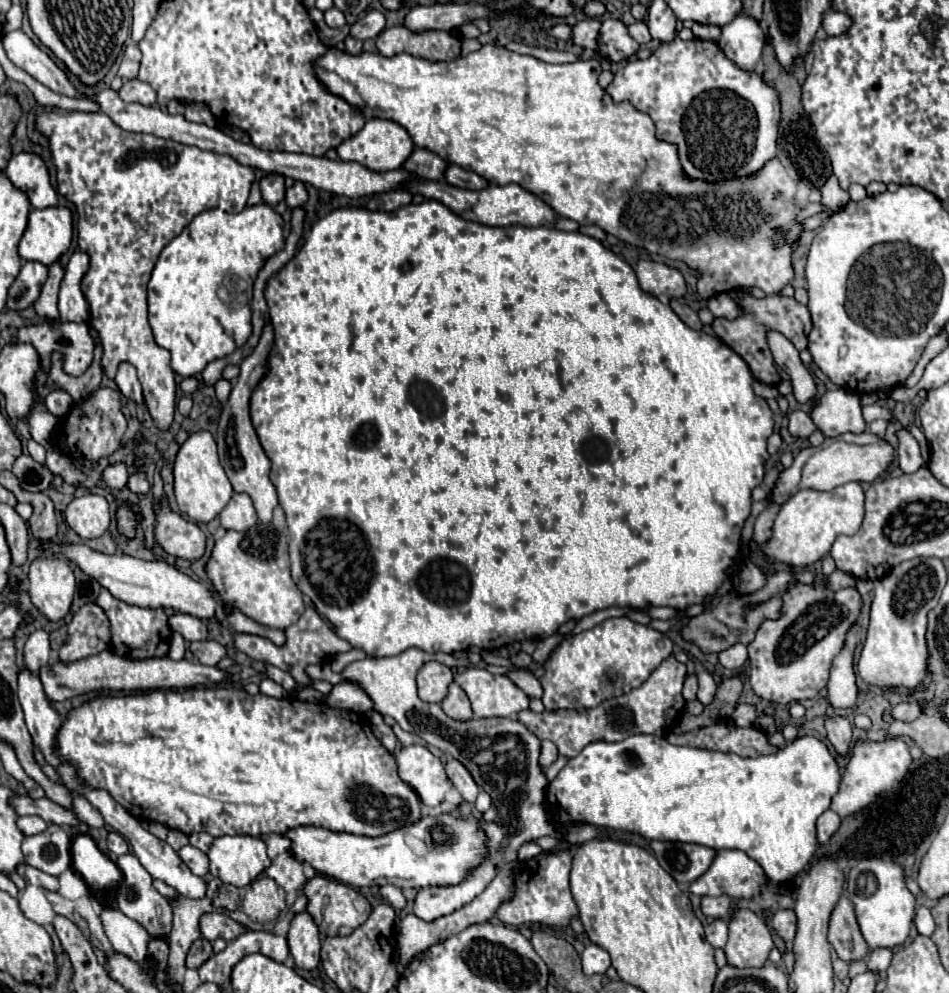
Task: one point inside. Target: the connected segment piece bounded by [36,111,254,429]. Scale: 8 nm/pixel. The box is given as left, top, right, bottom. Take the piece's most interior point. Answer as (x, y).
(134, 192)

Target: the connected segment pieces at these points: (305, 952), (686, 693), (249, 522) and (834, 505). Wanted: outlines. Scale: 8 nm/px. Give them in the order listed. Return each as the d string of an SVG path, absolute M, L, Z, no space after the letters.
M308 911L296 913L288 933L290 955L300 969L314 969L320 963L320 933Z
M692 673L692 675L688 675L688 677L684 679L682 697L684 697L686 701L690 701L690 699L696 699L696 691L698 691L698 679L696 679L696 675Z
M234 493L230 503L220 513L222 527L232 531L246 531L246 527L252 527L256 521L256 509L252 505L250 495L246 493Z
M846 483L830 493L822 491L800 491L786 501L772 525L772 535L760 545L768 563L784 563L788 567L812 567L824 555L830 553L832 543L838 535L854 535L864 519L864 491L860 483Z

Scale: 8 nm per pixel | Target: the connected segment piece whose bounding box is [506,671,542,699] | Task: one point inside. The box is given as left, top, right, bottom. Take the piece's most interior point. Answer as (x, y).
(526, 681)

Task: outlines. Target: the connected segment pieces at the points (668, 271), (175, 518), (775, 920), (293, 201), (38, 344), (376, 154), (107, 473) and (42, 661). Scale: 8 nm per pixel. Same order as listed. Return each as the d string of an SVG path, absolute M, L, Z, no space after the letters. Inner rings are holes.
M638 261L636 275L640 287L652 295L668 295L668 297L682 297L686 293L684 277L678 269L668 267L656 261Z
M166 497L162 499L160 515L156 515L154 535L166 553L188 559L188 561L202 557L206 549L204 533L194 523L188 523L180 515L172 513Z
M792 909L786 911L776 911L772 917L772 927L782 935L782 939L786 939L786 943L790 945L796 937L796 915Z
M294 183L290 189L286 189L286 205L290 209L296 209L296 207L302 207L308 199L308 193L304 189L304 183Z
M42 323L42 325L28 325L22 327L18 331L18 341L20 343L30 343L42 357L42 367L48 371L50 369L50 353L60 351L64 353L64 371L68 375L82 375L90 363L92 363L92 355L94 355L94 341L88 333L86 323Z
M372 117L372 119L366 121L366 125L356 135L352 135L350 139L344 139L336 147L336 153L342 161L356 161L370 171L384 173L384 171L398 169L406 161L406 155L410 155L412 149L414 149L414 143L412 143L408 131L402 125L388 121L388 119Z
M116 463L104 469L104 481L112 487L112 489L122 489L128 483L128 471L124 463Z
M34 631L26 645L24 645L24 665L30 673L38 675L40 667L44 667L48 663L50 657L50 641L48 641L48 633L46 631Z

